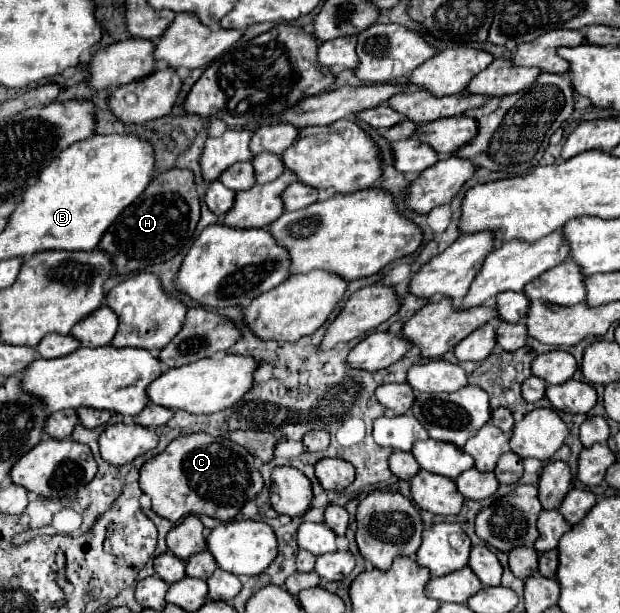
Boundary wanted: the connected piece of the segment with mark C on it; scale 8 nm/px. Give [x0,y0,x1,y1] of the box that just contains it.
[139,433,263,523]

